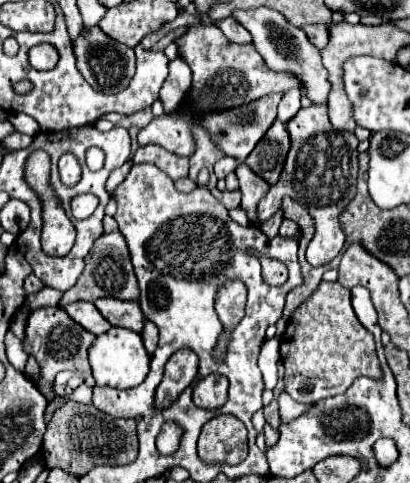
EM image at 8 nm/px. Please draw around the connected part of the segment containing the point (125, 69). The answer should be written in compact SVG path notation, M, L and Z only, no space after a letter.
M98 27L82 31L82 35L74 43L74 55L76 55L76 67L82 73L82 77L100 93L106 95L120 93L122 89L128 87L130 79L134 77L134 63L136 63L134 49L122 47L122 43L110 39Z

